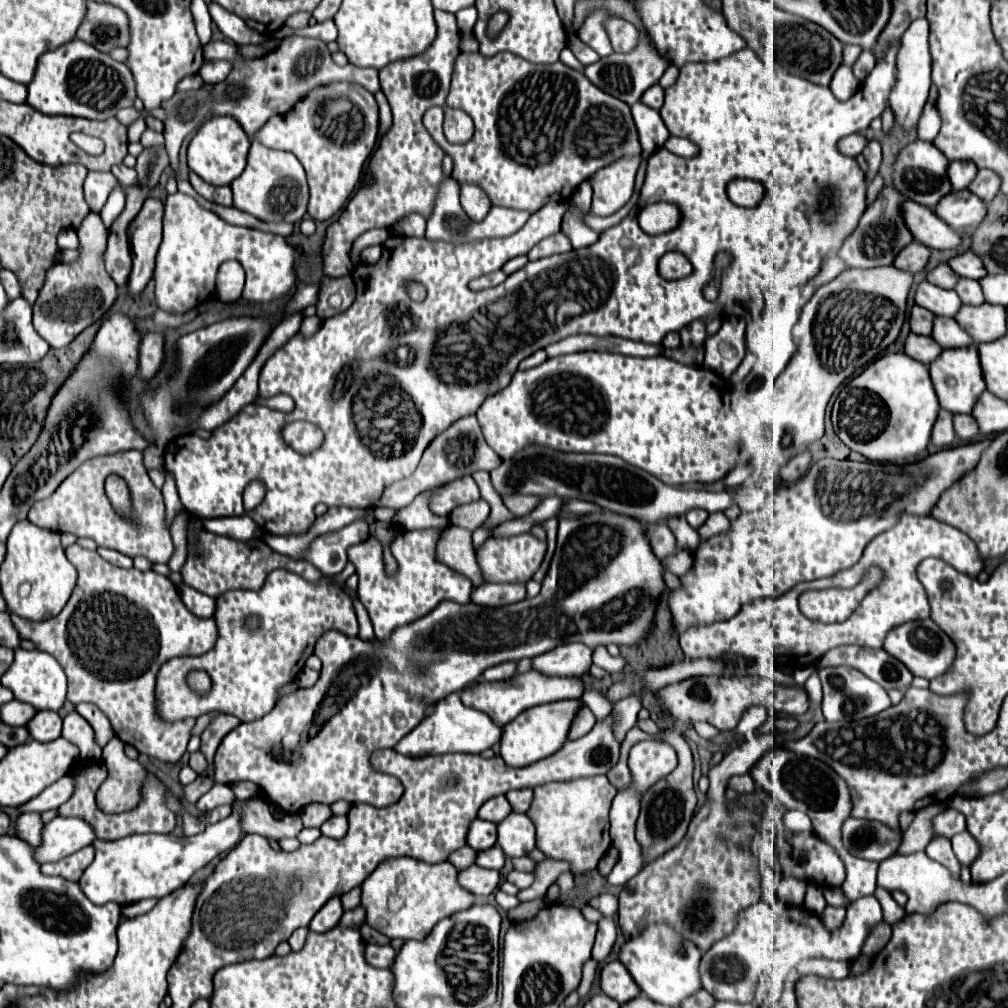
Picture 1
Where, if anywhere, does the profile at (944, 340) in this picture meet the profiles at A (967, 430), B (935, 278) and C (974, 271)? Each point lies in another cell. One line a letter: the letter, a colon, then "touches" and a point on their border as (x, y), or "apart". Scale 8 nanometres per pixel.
A: apart
B: apart
C: apart

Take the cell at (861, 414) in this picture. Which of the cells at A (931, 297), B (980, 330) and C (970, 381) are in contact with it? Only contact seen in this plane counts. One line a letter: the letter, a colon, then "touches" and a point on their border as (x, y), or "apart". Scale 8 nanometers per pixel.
A: apart
B: apart
C: touches (933, 387)

